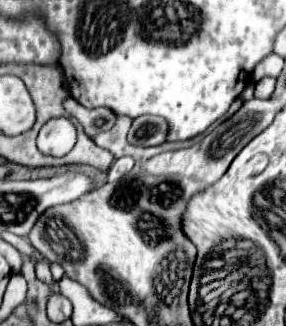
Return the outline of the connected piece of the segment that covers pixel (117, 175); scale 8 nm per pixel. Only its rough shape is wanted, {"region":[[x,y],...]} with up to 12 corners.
{"region":[[132,157],[114,159],[106,181],[118,181],[134,167]]}

